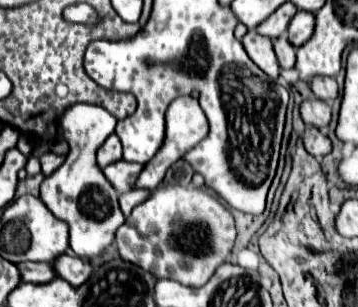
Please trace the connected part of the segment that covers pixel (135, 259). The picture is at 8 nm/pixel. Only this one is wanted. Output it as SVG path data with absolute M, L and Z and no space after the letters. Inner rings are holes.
M161 185L151 191L151 195L141 205L137 205L125 223L117 229L115 245L123 261L149 271L157 279L173 279L187 287L201 287L209 281L215 269L229 259L235 237L235 219L229 209L219 203L219 199L193 185Z

